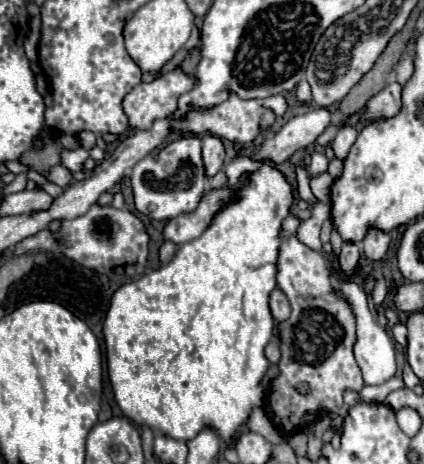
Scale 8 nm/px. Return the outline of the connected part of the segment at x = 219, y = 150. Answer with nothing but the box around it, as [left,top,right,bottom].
[202,134,226,176]

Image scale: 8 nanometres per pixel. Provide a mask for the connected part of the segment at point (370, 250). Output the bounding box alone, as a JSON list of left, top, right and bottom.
[362,228,390,260]

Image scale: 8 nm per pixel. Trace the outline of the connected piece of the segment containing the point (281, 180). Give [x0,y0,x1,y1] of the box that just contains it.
[103,156,294,442]

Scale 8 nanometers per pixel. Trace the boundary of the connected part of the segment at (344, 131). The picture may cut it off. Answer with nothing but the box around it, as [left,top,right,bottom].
[332,126,358,160]

